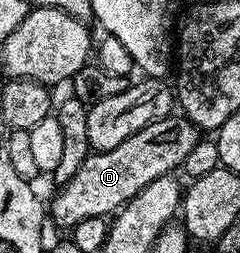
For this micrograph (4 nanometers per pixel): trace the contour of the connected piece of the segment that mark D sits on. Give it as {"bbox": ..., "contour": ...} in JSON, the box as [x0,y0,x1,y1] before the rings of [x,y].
{"bbox":[50,114,198,230],"contour":[[[173,114],[138,130],[138,134],[130,134],[130,138],[126,138],[126,142],[114,146],[114,150],[93,151],[84,159],[82,166],[78,166],[76,173],[66,181],[63,185],[64,189],[53,198],[52,208],[50,204],[51,219],[53,216],[65,230],[71,230],[76,227],[78,222],[82,222],[86,218],[111,217],[119,212],[128,201],[134,199],[142,189],[150,186],[150,182],[175,173],[183,165],[186,154],[190,154],[190,150],[194,150],[197,139],[198,129],[183,115]]]}

